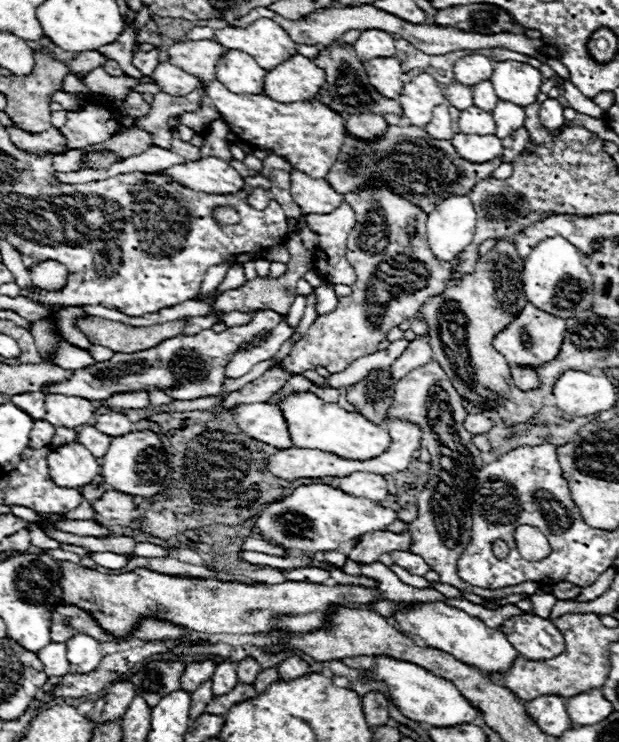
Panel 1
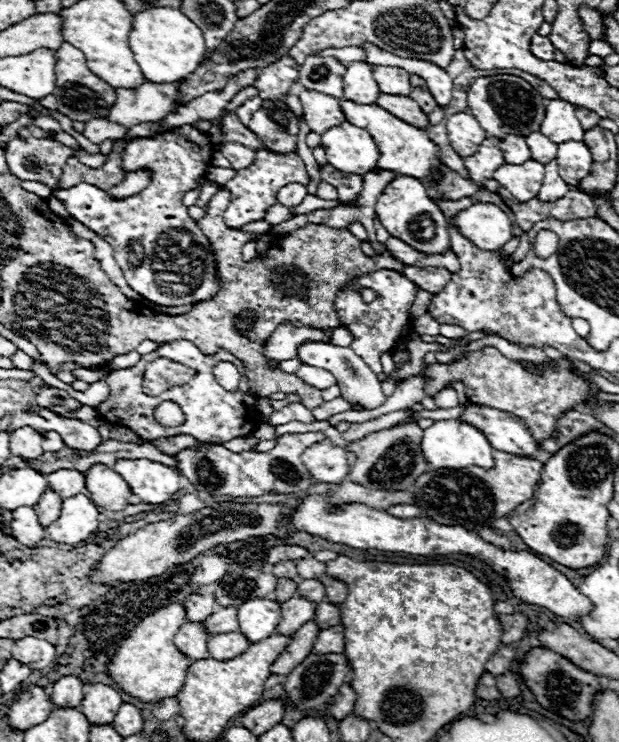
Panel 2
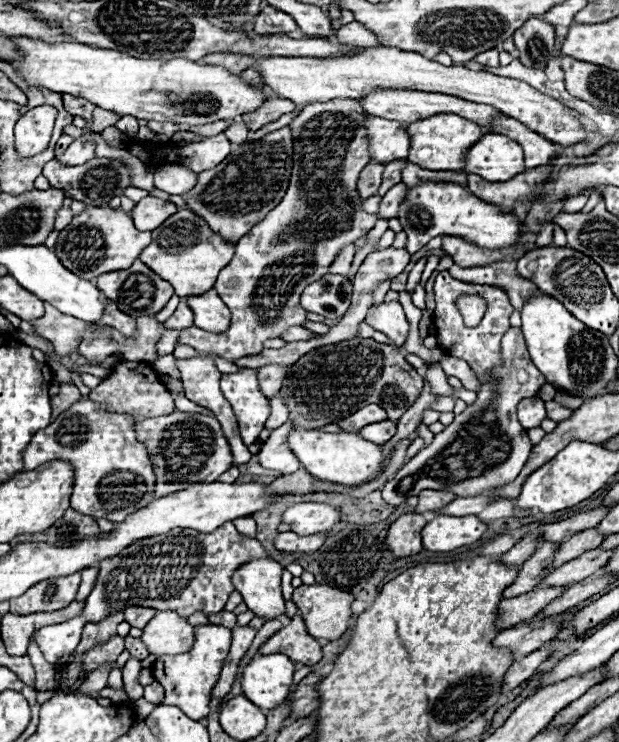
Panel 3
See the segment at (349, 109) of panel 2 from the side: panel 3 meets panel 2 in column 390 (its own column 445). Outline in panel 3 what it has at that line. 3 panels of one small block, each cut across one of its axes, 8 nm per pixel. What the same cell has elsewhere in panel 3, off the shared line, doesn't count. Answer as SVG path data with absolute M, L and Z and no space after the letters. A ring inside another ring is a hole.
M438 114L426 120L412 122L408 124L408 134L412 136L408 162L414 162L426 170L452 170L452 172L464 172L464 154L468 152L468 146L474 146L474 142L484 136L478 124L468 122L456 114Z

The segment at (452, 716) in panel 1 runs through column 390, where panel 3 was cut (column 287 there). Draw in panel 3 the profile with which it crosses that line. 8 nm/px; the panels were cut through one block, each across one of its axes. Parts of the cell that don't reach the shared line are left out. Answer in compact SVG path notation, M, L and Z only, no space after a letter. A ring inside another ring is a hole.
M284 654L256 656L242 674L244 696L262 710L272 710L288 700L294 662Z

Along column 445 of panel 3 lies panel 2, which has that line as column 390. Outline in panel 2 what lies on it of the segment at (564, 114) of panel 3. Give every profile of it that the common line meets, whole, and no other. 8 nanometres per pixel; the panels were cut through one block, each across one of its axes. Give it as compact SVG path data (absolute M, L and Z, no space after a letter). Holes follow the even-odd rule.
M374 66L374 78L384 94L410 94L410 74L396 66Z

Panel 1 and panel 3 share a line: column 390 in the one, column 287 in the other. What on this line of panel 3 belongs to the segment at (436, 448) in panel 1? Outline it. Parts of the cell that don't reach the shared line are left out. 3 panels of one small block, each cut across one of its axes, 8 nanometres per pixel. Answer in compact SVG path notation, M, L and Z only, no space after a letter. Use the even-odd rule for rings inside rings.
M276 394L270 400L270 406L272 406L272 414L266 420L266 428L268 430L276 430L276 428L280 428L288 420L288 406L286 406L286 402L284 402L284 398L280 394Z

